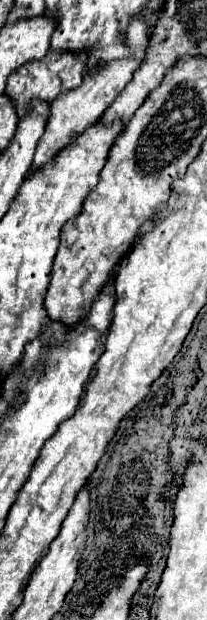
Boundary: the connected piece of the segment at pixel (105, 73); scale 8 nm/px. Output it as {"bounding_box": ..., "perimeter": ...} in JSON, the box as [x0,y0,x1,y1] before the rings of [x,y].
{"bounding_box":[28,18,148,172],"perimeter":[[[134,18],[130,22],[130,28],[126,30],[126,42],[134,48],[136,58],[124,58],[124,60],[110,62],[104,70],[98,70],[98,74],[90,74],[90,78],[84,78],[80,88],[70,90],[70,92],[58,96],[54,102],[50,102],[50,116],[48,116],[48,122],[46,122],[46,130],[44,130],[42,138],[38,140],[36,154],[34,154],[34,160],[32,160],[32,166],[30,166],[28,172],[36,172],[42,166],[46,166],[48,162],[52,162],[62,150],[66,150],[74,142],[76,136],[84,134],[90,124],[96,124],[98,118],[102,116],[102,112],[116,100],[116,96],[132,80],[132,74],[138,68],[140,58],[144,56],[144,46],[148,42],[148,36],[146,36],[148,28],[146,26],[148,24],[144,20]]]}

